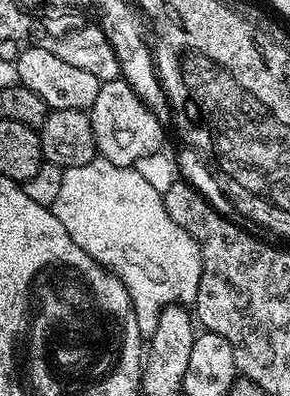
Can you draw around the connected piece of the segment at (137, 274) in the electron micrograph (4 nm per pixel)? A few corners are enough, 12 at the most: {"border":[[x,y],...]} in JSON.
{"border":[[63,169],[59,216],[143,336],[193,303],[202,250],[139,172]]}

